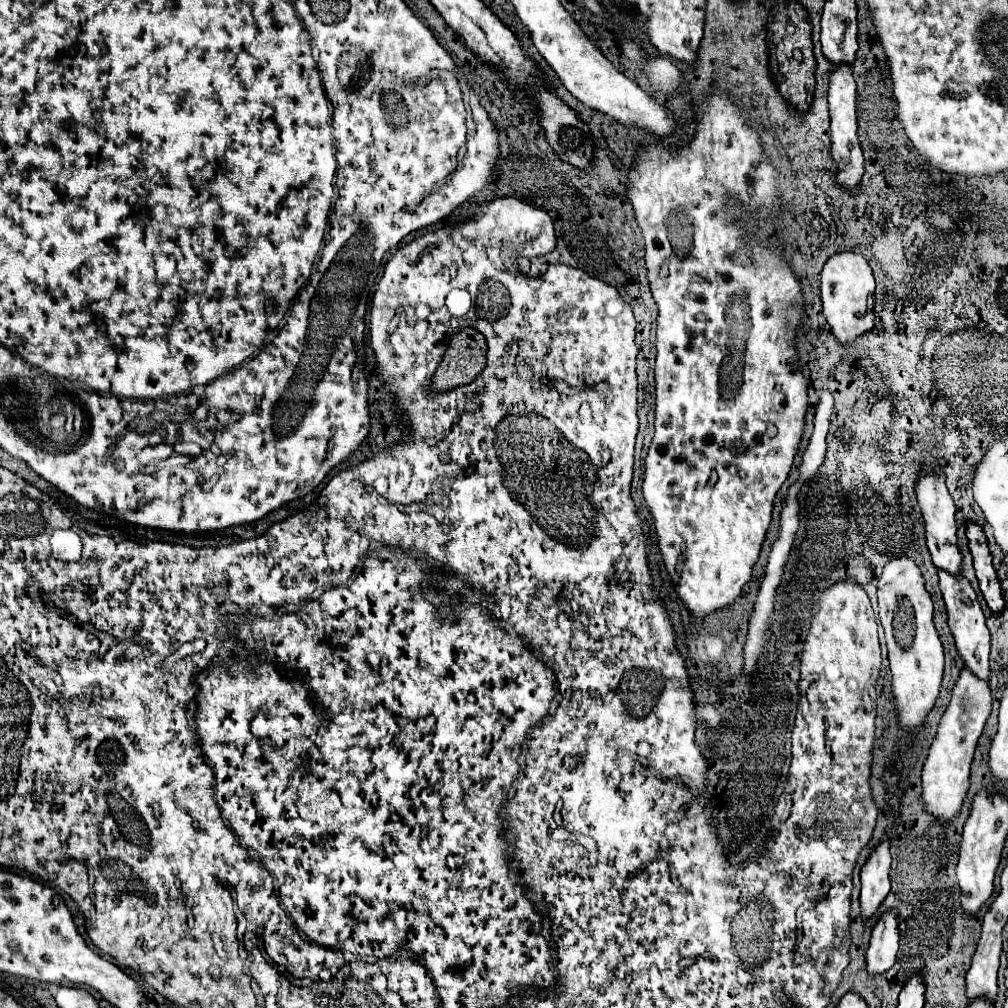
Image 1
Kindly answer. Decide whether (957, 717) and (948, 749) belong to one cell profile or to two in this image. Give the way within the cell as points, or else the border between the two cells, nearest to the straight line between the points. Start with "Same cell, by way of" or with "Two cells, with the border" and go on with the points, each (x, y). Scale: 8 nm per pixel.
Same cell, by way of (947, 732)

